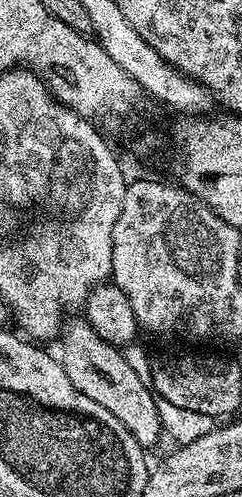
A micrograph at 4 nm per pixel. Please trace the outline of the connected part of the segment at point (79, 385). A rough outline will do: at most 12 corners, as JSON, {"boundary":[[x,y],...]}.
{"boundary":[[79,320],[61,335],[72,388],[142,447],[164,438],[156,394]]}

